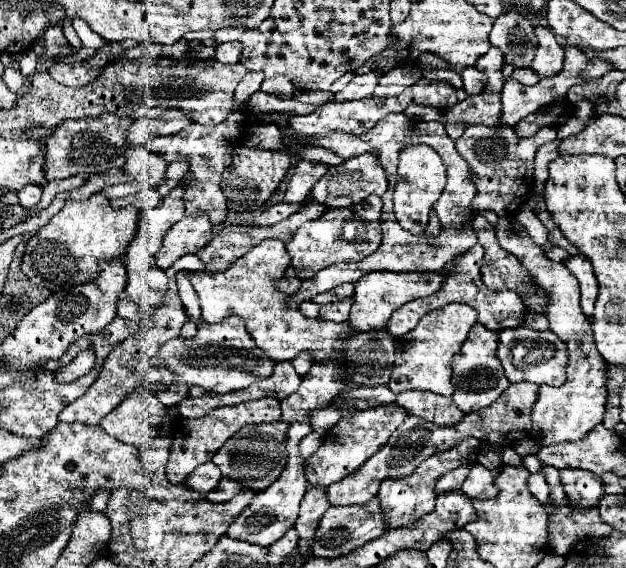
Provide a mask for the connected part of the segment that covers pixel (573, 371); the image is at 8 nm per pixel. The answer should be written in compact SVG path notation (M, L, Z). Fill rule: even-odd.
M501 217L497 227L499 245L515 255L519 263L531 273L535 285L547 293L547 319L549 329L567 345L569 365L567 365L567 381L563 387L543 385L539 399L533 407L533 431L530 438L538 446L547 446L563 441L579 441L583 439L595 425L603 421L605 399L607 399L607 367L605 359L595 349L595 341L591 335L591 321L583 315L579 307L579 283L575 275L569 273L565 263L549 261L539 245L529 239L527 229L515 217Z

